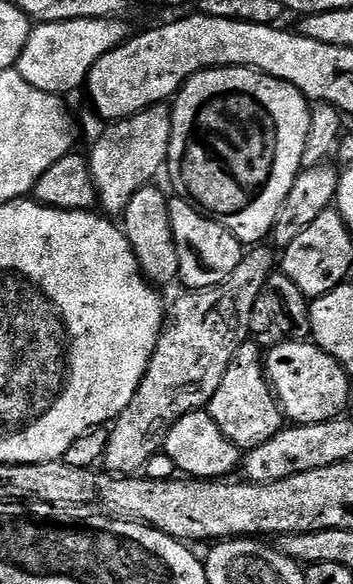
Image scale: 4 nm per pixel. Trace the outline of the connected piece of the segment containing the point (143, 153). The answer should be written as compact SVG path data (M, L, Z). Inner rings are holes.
M169 104L153 105L128 119L107 124L91 144L94 146L88 152L88 160L103 214L125 213L132 195L151 184L161 169L163 172L170 155L171 112Z

